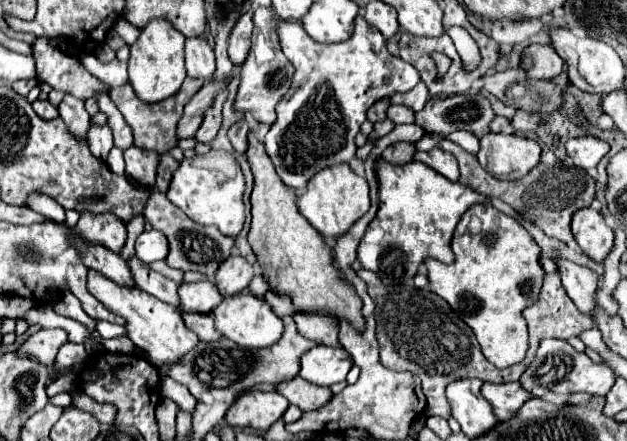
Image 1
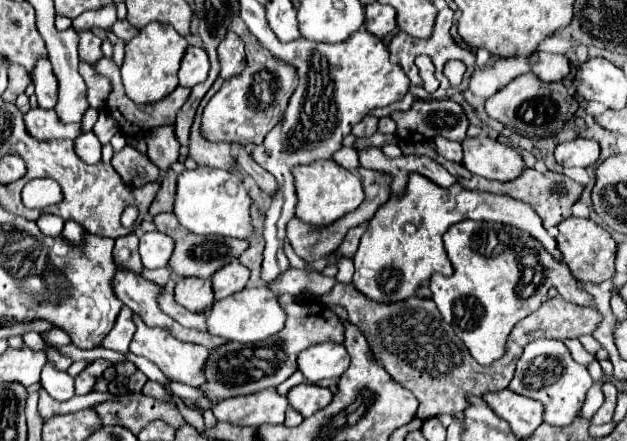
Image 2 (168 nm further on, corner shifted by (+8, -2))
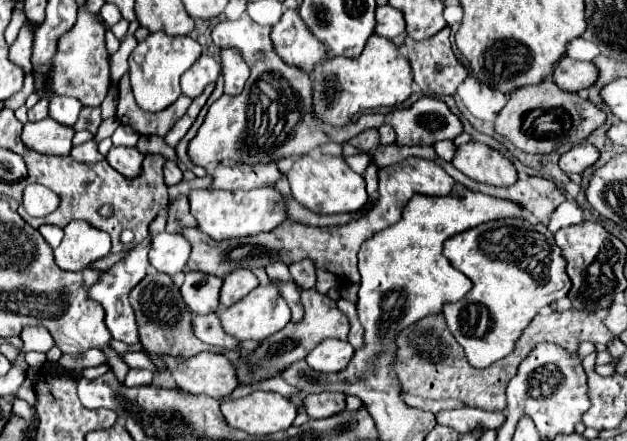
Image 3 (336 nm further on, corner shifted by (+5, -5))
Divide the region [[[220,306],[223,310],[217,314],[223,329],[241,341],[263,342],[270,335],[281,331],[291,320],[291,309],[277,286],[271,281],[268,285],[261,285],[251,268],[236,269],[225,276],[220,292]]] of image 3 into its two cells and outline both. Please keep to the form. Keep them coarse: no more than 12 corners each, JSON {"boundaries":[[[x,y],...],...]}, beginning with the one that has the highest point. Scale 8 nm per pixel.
{"boundaries":[[[251,268],[224,278],[220,306],[235,305],[259,284]],[[259,284],[217,314],[225,332],[263,342],[291,320],[277,286]]]}

